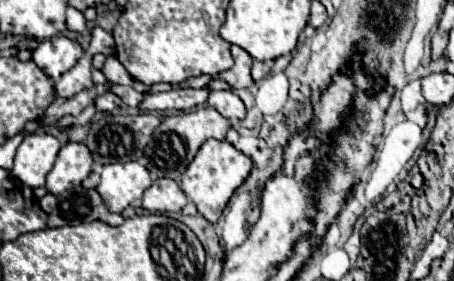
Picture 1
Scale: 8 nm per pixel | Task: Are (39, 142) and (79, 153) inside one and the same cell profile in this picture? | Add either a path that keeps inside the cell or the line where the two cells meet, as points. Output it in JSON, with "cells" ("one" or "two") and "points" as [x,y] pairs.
{"cells":"two","points":[[46,187],[46,177],[51,168],[53,168],[57,154],[62,146]]}

